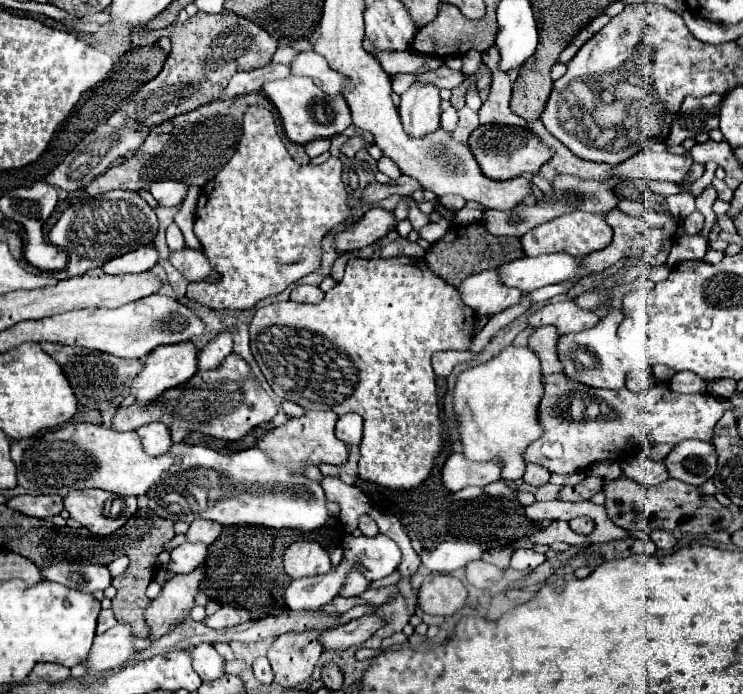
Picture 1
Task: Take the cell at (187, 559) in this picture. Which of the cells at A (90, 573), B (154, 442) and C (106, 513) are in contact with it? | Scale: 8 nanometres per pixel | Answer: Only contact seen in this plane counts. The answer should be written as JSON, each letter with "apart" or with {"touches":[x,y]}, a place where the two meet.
{"A":"apart","B":"apart","C":"apart"}

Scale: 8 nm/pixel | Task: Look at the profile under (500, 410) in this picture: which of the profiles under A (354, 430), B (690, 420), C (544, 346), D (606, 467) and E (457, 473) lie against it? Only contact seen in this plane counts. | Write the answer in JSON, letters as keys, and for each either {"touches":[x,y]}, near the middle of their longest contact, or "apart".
{"A":"apart","B":{"touches":[538,421]},"C":{"touches":[537,358]},"D":"apart","E":{"touches":[484,461]}}

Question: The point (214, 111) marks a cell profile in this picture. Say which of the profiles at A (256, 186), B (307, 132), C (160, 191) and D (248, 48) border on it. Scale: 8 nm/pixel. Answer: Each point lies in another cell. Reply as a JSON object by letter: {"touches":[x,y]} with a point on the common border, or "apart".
{"A":{"touches":[239,137]},"B":{"touches":[270,101]},"C":{"touches":[169,179]},"D":{"touches":[182,114]}}

